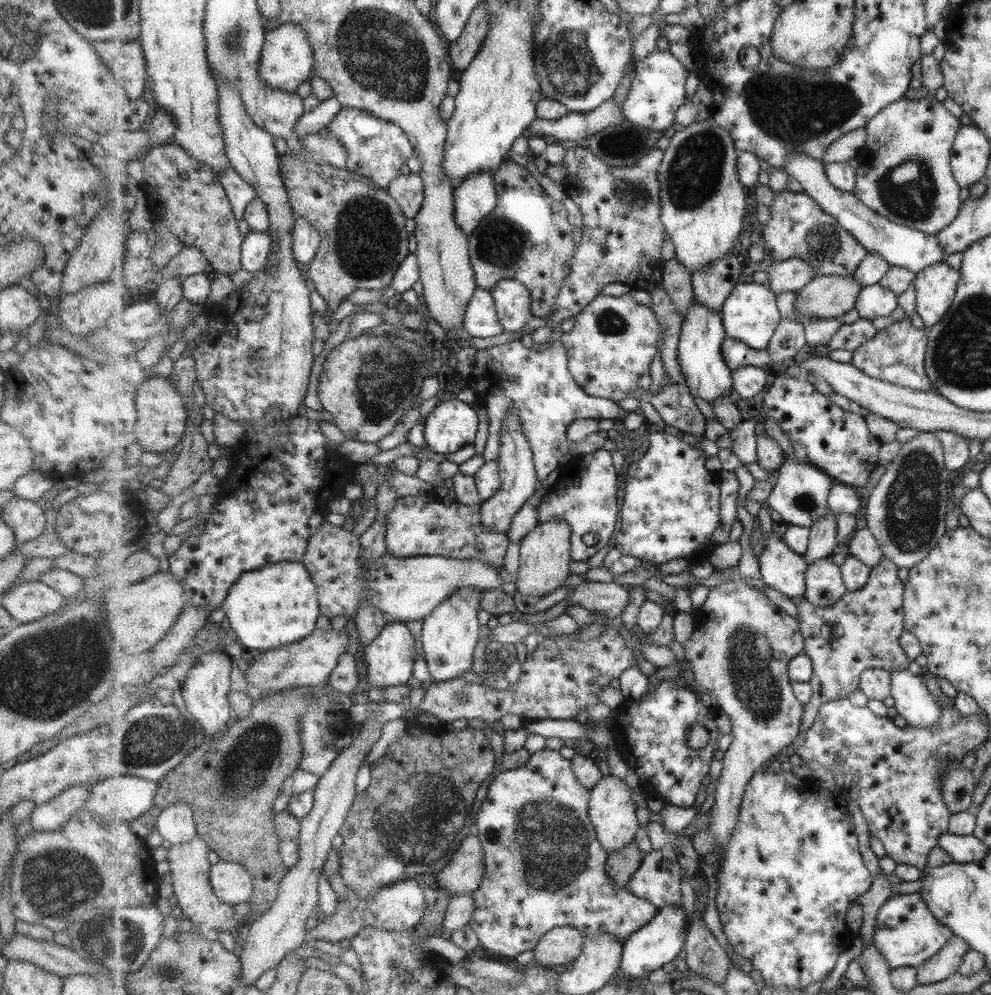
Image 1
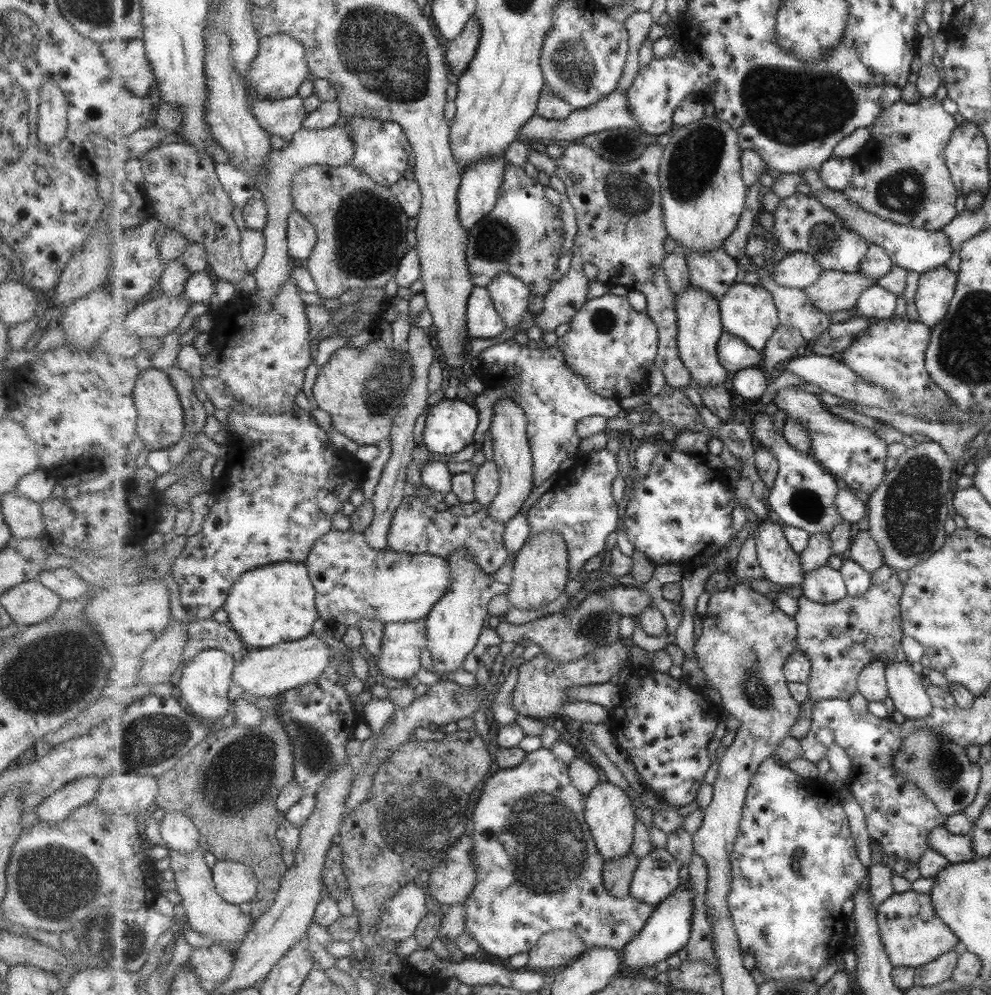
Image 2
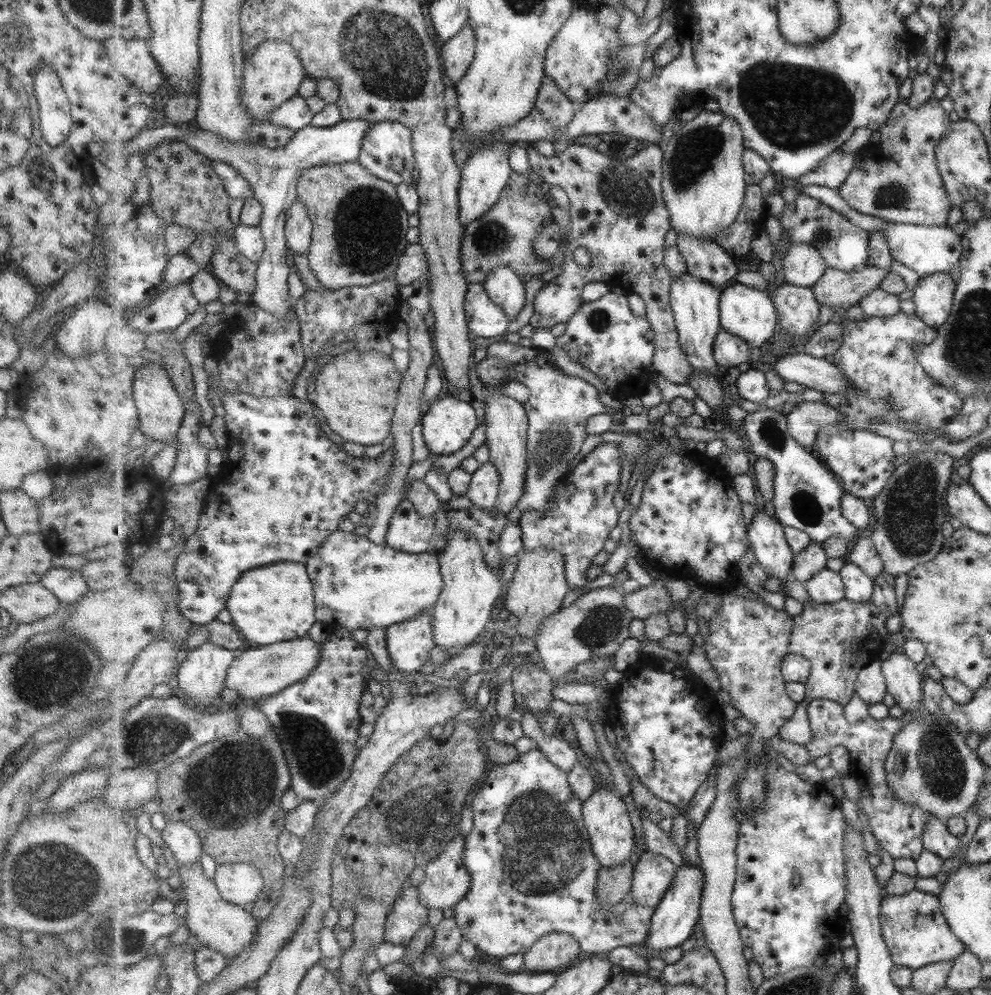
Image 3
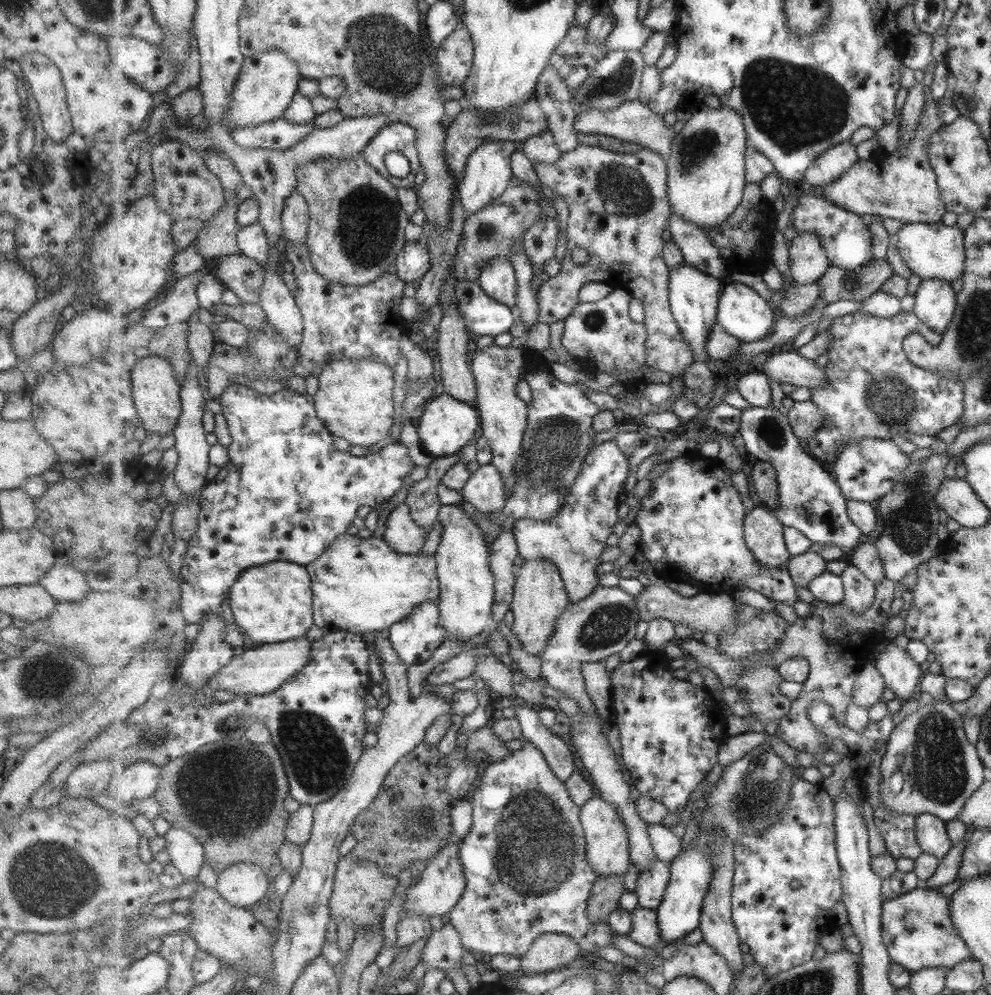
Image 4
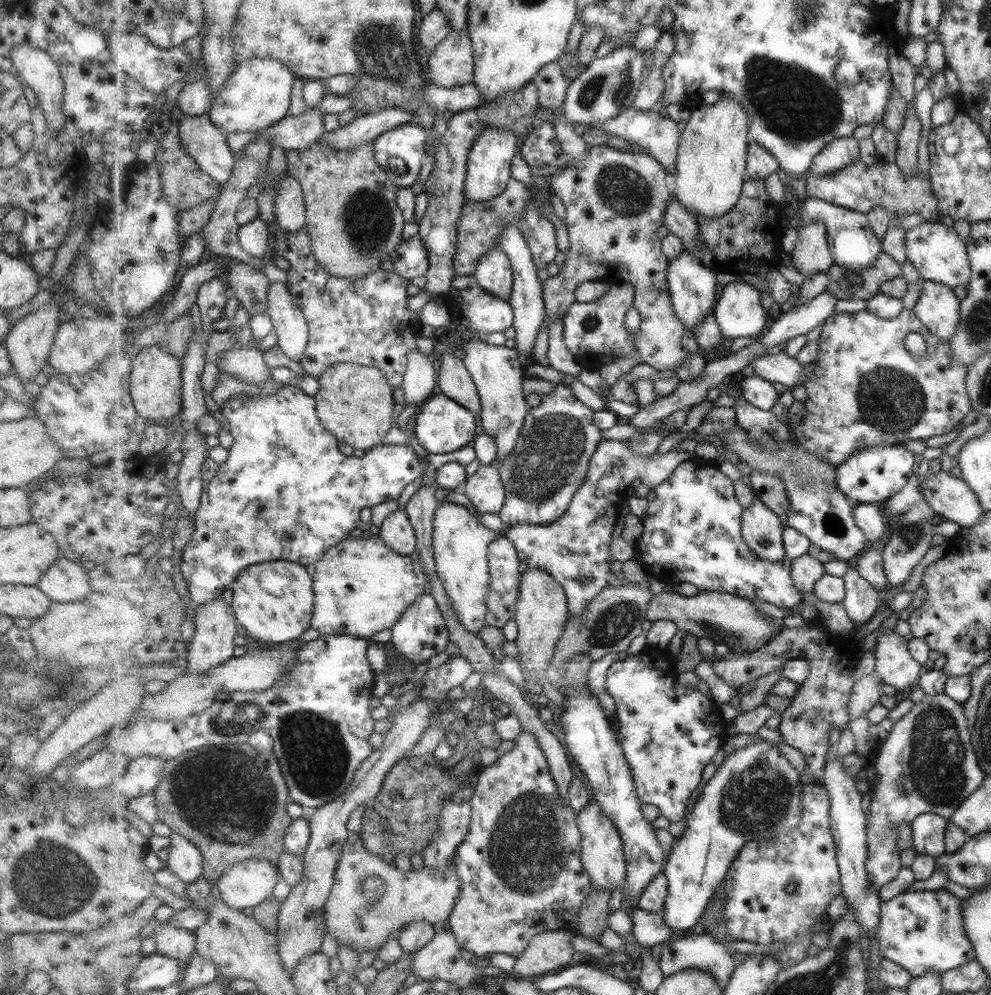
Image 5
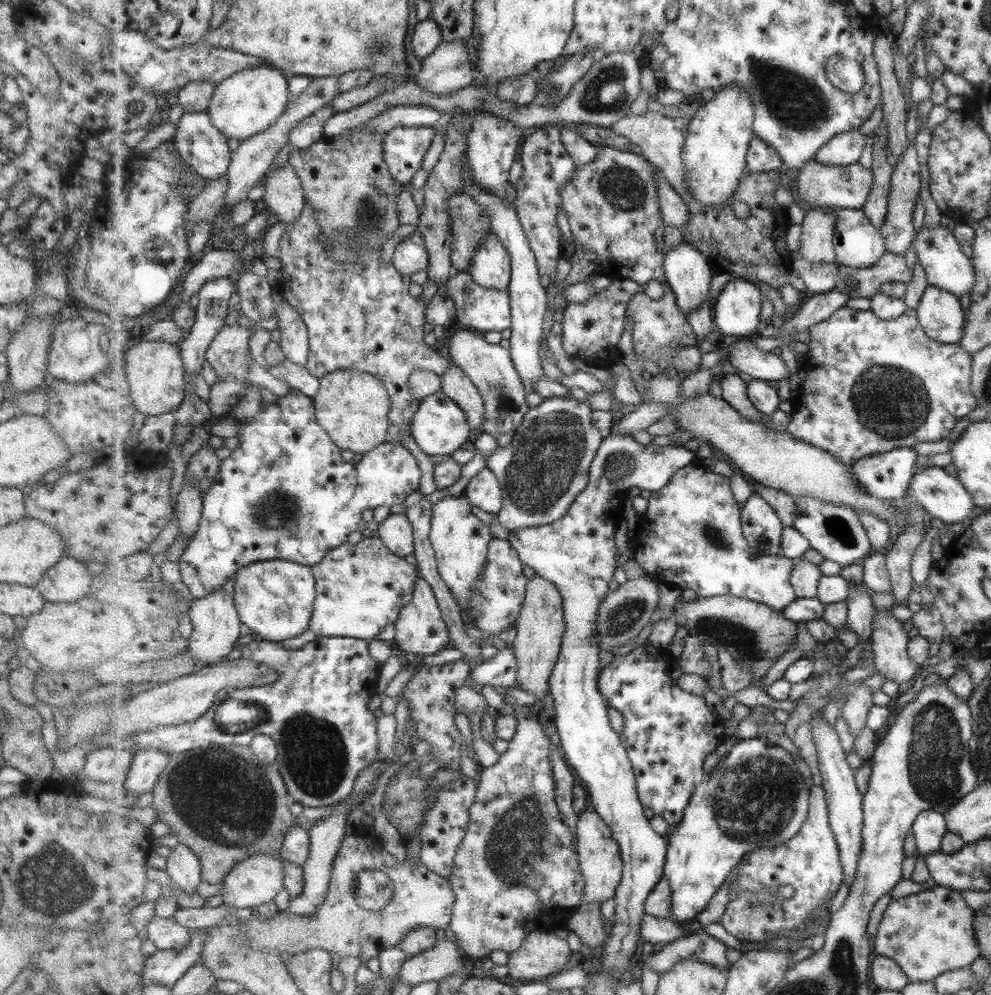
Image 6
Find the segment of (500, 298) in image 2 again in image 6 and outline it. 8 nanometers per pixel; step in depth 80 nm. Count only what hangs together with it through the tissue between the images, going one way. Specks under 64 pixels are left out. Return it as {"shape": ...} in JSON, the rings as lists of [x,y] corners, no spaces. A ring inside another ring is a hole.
{"shape":[[[495,233],[484,238],[467,272],[485,288],[508,289],[512,281],[512,258]]]}

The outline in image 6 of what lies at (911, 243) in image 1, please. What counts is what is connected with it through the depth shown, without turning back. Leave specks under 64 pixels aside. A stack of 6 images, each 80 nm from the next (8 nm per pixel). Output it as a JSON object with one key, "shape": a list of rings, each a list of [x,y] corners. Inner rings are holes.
{"shape":[[[940,225],[934,228],[921,227],[917,231],[913,246],[917,253],[917,260],[924,270],[927,285],[947,290],[958,299],[965,294],[970,296],[975,281],[971,258],[964,253],[949,229]]]}

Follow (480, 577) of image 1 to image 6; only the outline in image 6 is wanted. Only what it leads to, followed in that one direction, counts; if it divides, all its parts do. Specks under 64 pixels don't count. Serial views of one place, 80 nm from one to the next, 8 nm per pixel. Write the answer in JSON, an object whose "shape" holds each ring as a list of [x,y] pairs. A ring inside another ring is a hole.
{"shape":[[[378,529],[371,533],[371,537],[366,537],[356,545],[347,542],[333,550],[324,561],[312,567],[317,597],[310,630],[319,637],[358,638],[365,641],[377,639],[377,635],[388,624],[395,625],[398,622],[405,606],[413,601],[417,580],[421,578],[417,567],[389,551],[380,538]]]}

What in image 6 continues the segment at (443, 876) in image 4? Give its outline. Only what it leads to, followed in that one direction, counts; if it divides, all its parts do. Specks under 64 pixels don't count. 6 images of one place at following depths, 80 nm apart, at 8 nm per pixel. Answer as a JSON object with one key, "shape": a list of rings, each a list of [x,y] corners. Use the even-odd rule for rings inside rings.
{"shape":[[[362,829],[360,833],[345,835],[336,860],[333,863],[332,881],[328,896],[323,905],[317,908],[315,914],[299,915],[279,911],[274,917],[267,922],[261,920],[257,916],[252,916],[250,920],[243,922],[244,934],[246,938],[250,938],[250,942],[257,947],[270,948],[278,950],[283,958],[309,951],[310,949],[325,949],[334,952],[337,958],[343,956],[357,956],[362,962],[378,957],[382,950],[399,946],[414,930],[422,926],[429,926],[435,930],[441,930],[450,926],[454,906],[456,903],[456,891],[453,890],[452,882],[448,877],[443,877],[420,861],[420,857],[405,855],[405,860],[399,862],[393,854],[389,854],[381,845],[379,837],[373,832]],[[362,870],[382,870],[386,872],[391,880],[395,883],[394,899],[387,906],[379,911],[367,911],[364,909],[354,897],[354,880],[356,874]]]}

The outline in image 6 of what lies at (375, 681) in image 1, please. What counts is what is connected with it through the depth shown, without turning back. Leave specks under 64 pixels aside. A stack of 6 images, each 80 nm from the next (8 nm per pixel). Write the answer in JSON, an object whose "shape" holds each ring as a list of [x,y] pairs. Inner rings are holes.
{"shape":[[[422,575],[417,580],[417,587],[414,592],[413,601],[405,606],[398,622],[395,624],[397,632],[394,640],[398,648],[406,652],[413,652],[421,656],[437,654],[439,650],[443,650],[447,646],[450,640],[448,623],[445,623],[440,603],[436,598],[433,587],[431,587],[431,584]]]}

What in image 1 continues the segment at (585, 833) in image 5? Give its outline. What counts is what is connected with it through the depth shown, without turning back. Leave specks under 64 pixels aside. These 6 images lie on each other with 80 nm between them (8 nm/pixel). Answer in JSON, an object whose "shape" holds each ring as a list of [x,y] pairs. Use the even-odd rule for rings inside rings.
{"shape":[[[603,777],[595,788],[589,790],[589,820],[596,826],[597,840],[606,852],[617,852],[632,844],[641,824],[637,820],[637,806],[631,796],[631,789],[618,777]]]}

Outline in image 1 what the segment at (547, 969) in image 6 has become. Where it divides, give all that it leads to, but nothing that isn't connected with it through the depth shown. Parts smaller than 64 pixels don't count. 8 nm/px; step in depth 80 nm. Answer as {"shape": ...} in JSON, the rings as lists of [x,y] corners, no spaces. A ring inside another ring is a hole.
{"shape":[[[561,926],[545,933],[534,950],[534,964],[561,966],[574,963],[584,952],[586,936],[572,926]]]}

